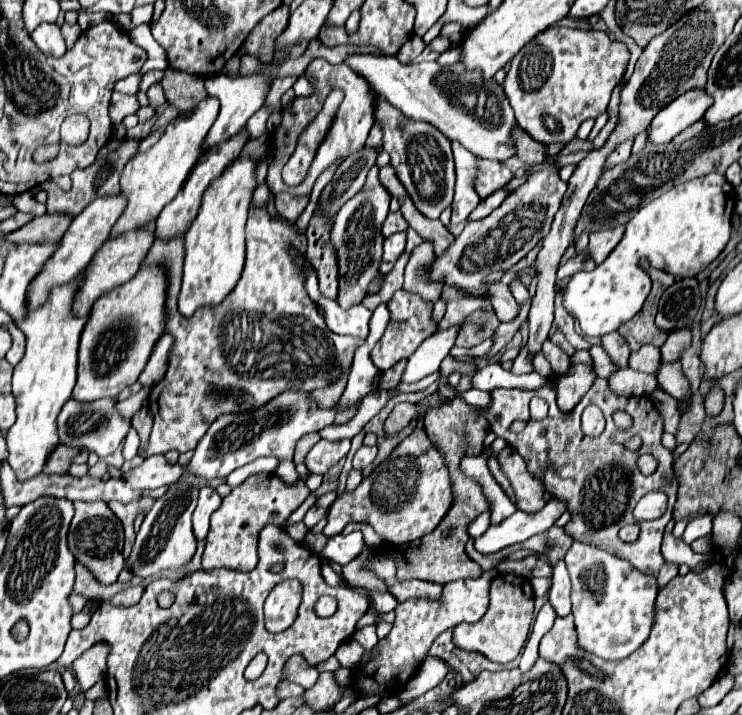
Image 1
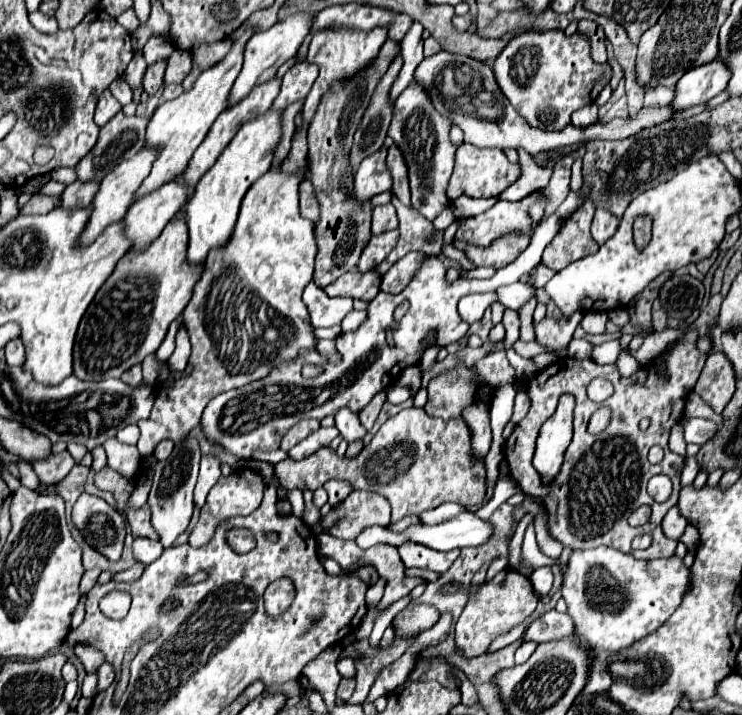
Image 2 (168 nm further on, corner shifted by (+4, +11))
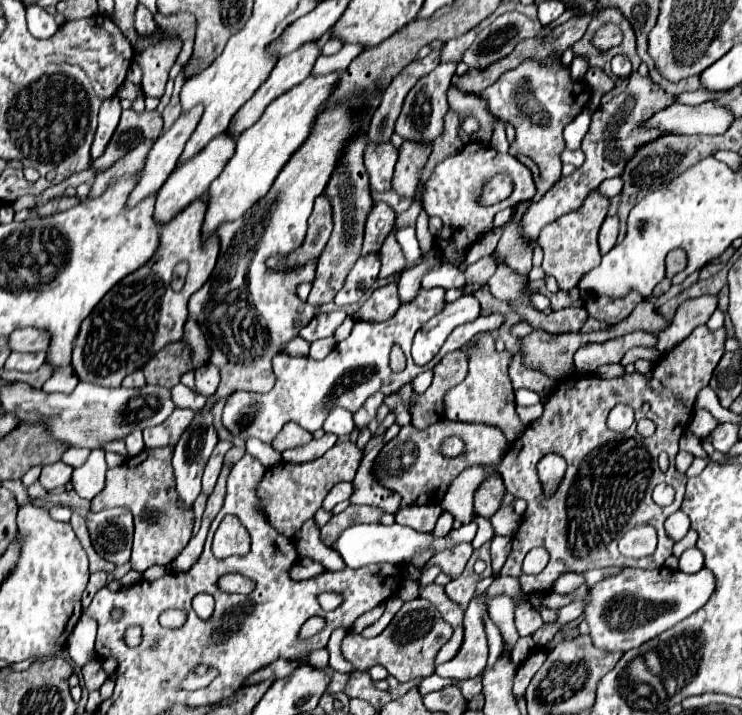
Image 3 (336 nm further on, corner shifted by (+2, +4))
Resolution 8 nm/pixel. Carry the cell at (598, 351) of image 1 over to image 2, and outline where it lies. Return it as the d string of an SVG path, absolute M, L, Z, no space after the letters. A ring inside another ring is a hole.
M623 351L623 353L619 353L619 357L615 361L615 367L619 369L619 373L623 377L631 377L633 373L637 373L637 369L641 369L641 363L633 355L629 355L629 353Z

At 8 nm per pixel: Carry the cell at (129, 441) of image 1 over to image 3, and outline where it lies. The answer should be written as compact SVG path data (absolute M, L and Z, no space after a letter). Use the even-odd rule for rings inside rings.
M133 430L127 438L125 438L125 444L127 444L127 450L131 456L139 454L145 446L143 446L143 438L141 438L141 430Z

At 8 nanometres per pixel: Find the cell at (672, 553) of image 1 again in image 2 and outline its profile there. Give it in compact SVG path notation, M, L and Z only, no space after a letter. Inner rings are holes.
M671 507L667 511L667 515L663 517L663 533L673 539L673 541L679 541L681 535L685 533L685 527L687 527L687 521L685 517L681 515L681 511L677 507Z

